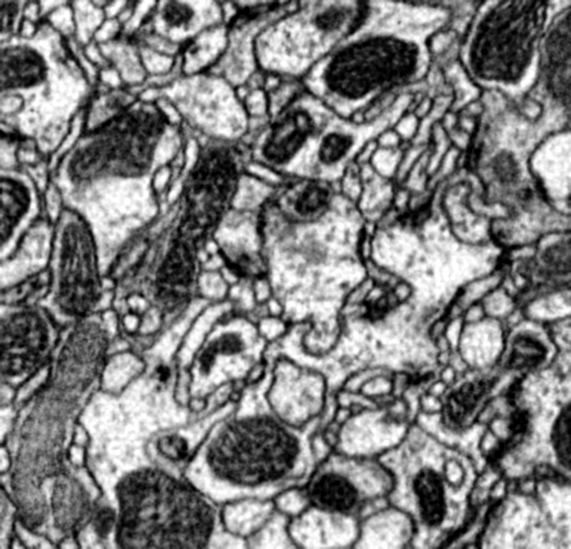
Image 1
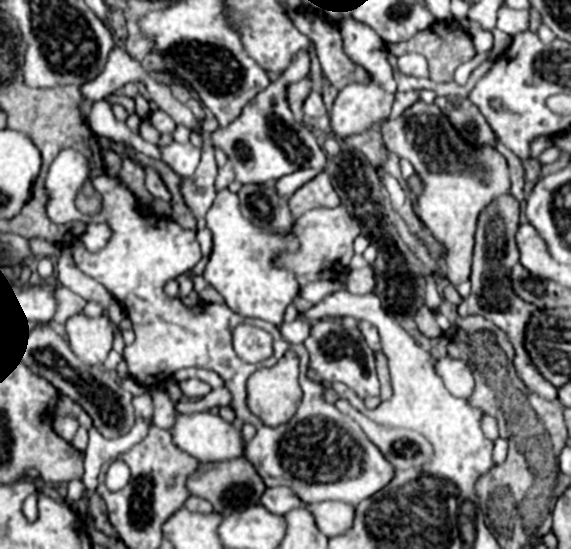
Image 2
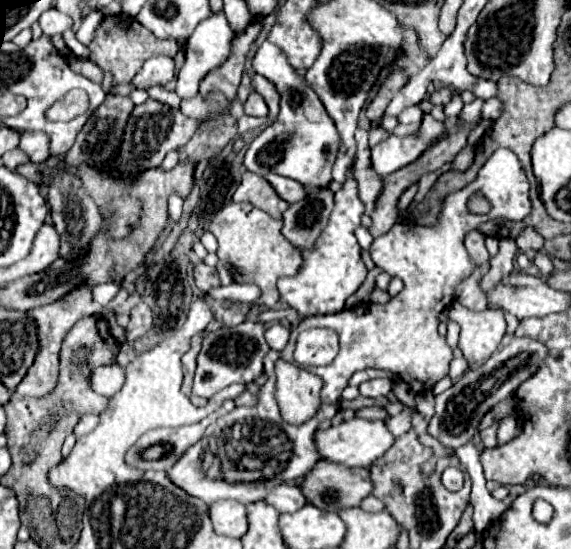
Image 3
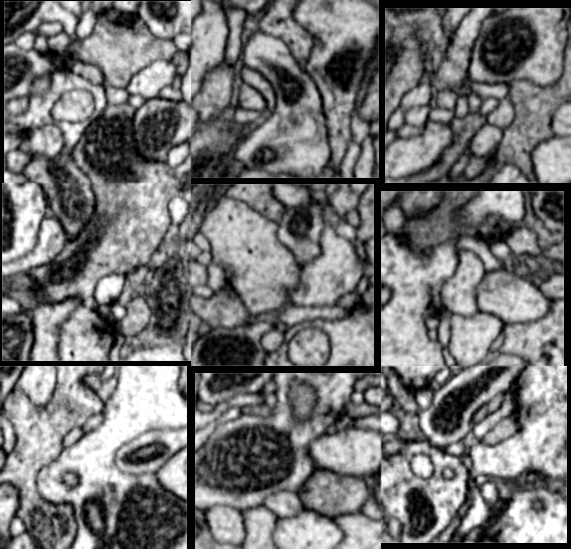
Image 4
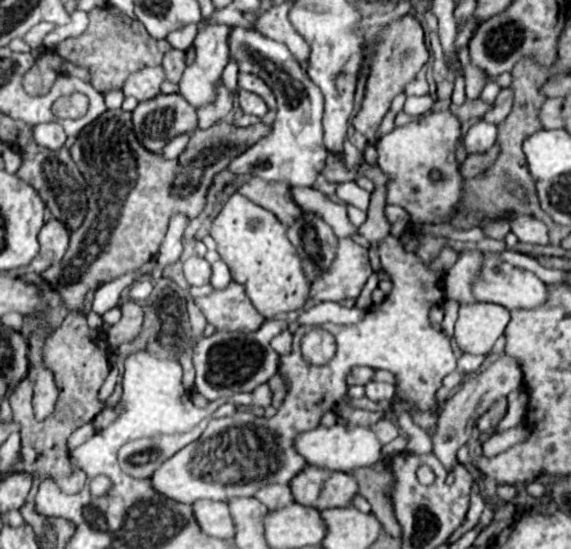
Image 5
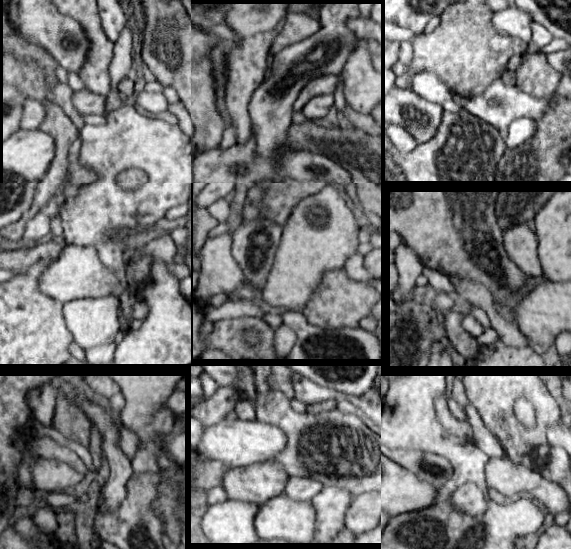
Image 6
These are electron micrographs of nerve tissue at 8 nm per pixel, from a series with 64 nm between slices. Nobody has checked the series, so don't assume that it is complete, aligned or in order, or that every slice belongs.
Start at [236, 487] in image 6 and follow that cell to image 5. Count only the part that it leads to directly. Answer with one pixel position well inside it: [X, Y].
[316, 487]

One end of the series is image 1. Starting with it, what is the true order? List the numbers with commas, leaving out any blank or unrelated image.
1, 2, 3, 4, 5, 6

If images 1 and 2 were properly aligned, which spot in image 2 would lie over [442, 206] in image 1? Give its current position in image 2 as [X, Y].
[128, 206]

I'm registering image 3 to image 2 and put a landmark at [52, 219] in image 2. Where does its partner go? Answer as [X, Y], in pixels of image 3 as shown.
[518, 219]

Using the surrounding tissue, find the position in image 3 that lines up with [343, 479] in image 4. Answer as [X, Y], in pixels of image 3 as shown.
[339, 473]

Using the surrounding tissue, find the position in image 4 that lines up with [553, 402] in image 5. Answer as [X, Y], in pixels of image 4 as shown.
[548, 395]

